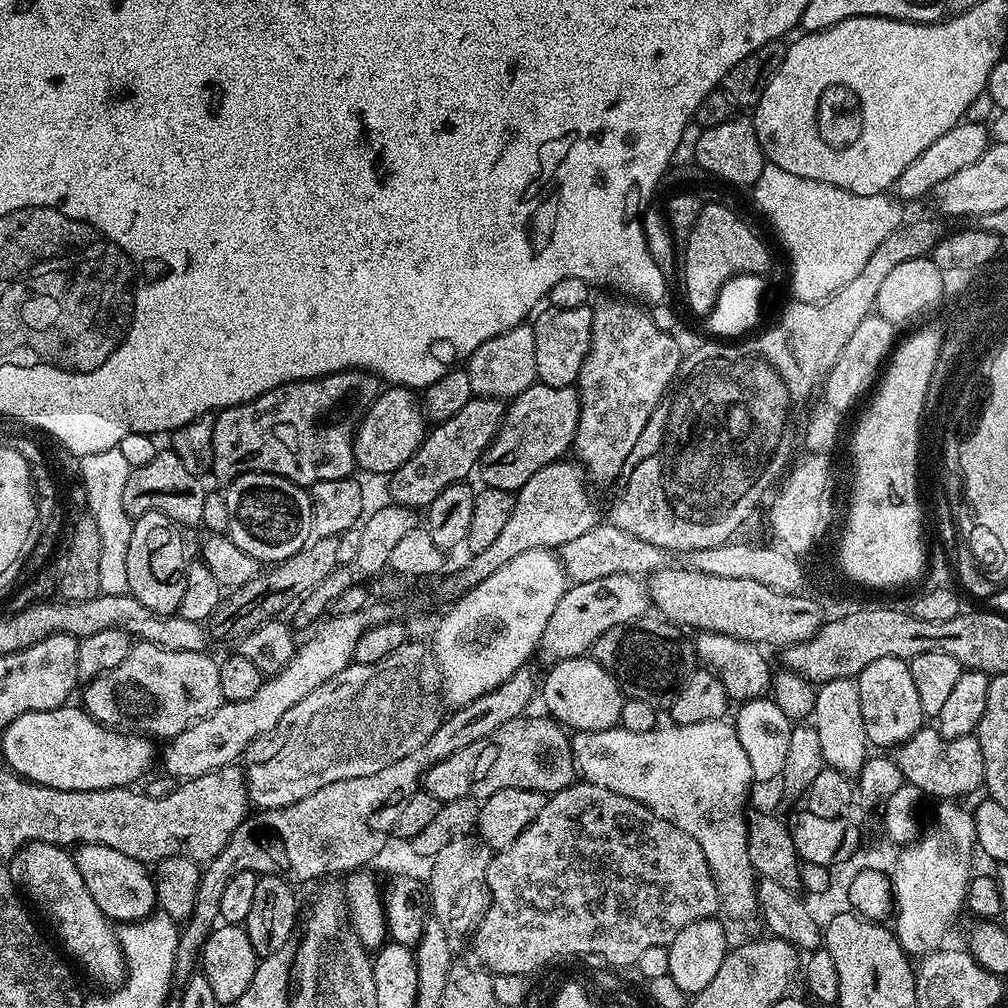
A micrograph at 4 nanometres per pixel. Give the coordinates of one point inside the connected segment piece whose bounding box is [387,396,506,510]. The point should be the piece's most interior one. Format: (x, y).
(446, 456)

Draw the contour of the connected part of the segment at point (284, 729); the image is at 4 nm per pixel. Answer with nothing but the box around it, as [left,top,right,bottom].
[242,642,442,810]

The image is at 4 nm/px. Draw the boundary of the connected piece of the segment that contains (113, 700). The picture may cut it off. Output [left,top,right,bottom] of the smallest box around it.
[82,643,225,742]

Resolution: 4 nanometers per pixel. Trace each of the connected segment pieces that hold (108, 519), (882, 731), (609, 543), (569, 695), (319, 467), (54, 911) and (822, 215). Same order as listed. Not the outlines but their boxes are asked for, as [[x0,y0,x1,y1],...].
[[78,448,134,595],[855,658,926,750],[558,522,674,584],[542,655,625,732],[211,368,381,486],[6,840,126,990],[752,162,904,303]]

